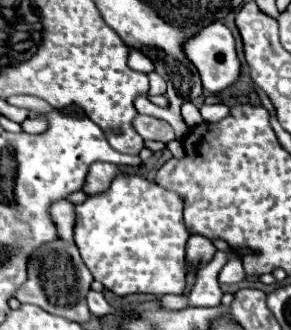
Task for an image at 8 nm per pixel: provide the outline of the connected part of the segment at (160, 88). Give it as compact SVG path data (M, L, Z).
M150 73L150 91L148 95L164 95L166 93L166 81L158 73Z

